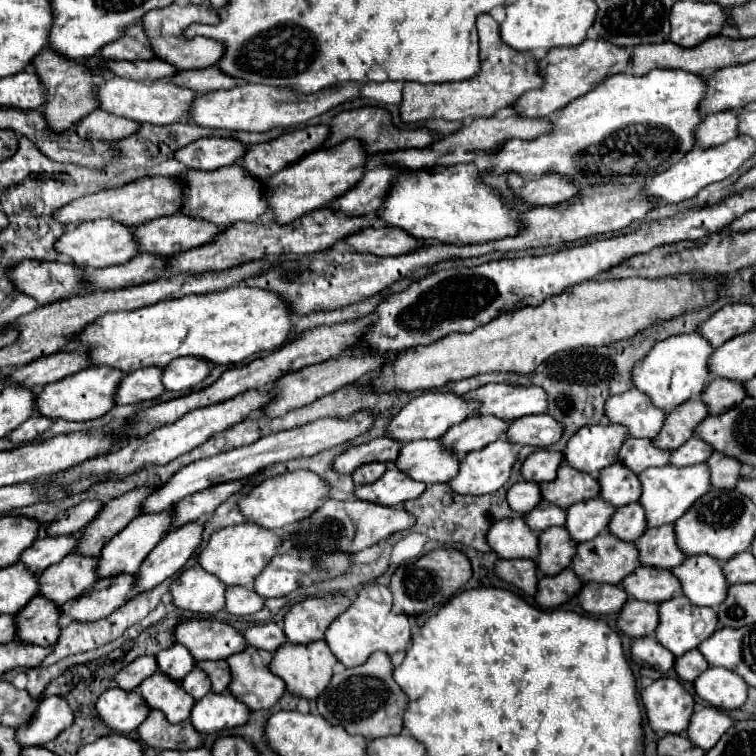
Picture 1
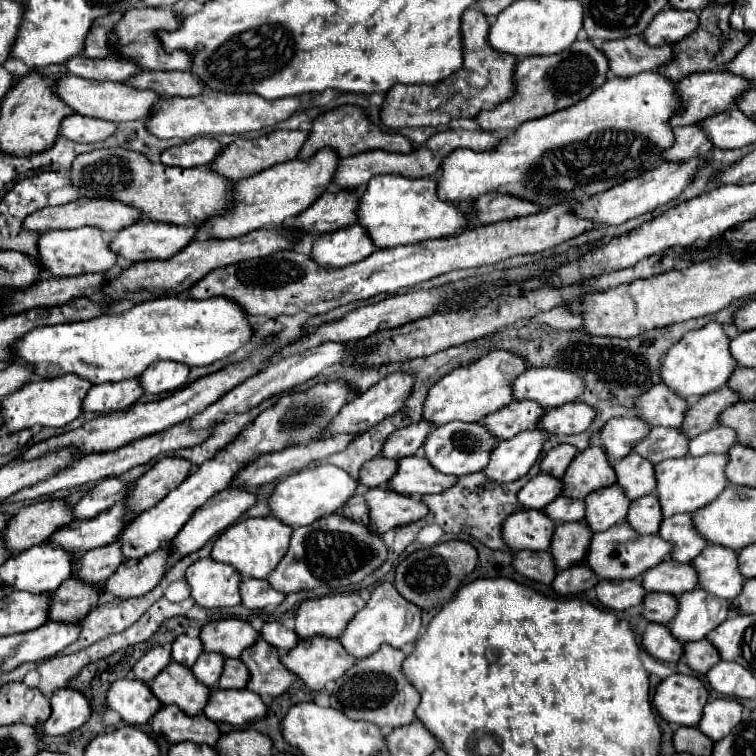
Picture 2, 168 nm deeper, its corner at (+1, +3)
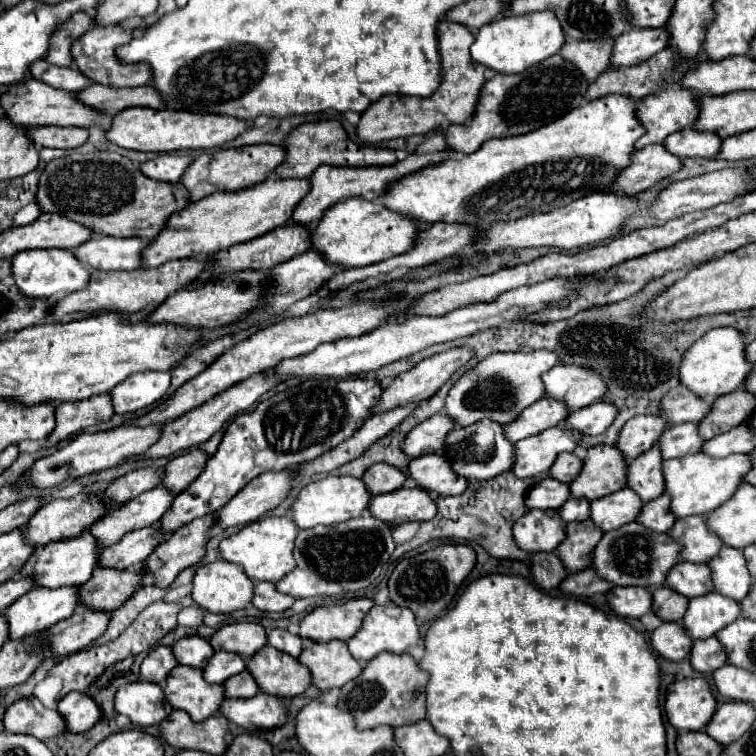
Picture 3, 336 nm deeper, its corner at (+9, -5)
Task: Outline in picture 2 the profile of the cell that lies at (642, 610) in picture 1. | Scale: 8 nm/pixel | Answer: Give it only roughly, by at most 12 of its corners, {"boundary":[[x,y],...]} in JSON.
{"boundary":[[649,593],[643,617],[655,623],[671,623],[677,615],[677,597]]}

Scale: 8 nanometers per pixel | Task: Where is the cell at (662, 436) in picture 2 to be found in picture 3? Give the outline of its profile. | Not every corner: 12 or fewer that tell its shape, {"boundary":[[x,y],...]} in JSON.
{"boundary":[[697,423],[669,427],[657,441],[663,459],[699,453]]}

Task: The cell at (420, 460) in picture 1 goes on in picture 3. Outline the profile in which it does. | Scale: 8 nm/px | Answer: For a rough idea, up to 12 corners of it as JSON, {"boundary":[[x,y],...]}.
{"boundary":[[481,419],[449,431],[453,473],[491,479],[513,465],[501,425]]}

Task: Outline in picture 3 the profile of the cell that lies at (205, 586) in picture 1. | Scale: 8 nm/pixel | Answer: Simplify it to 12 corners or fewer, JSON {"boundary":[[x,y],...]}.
{"boundary":[[207,563],[193,601],[211,613],[251,603],[253,585],[233,563]]}

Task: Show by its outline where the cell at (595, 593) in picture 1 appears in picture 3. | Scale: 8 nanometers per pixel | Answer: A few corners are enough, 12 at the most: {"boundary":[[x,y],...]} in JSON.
{"boundary":[[613,587],[607,605],[619,617],[643,617],[651,597],[641,587]]}

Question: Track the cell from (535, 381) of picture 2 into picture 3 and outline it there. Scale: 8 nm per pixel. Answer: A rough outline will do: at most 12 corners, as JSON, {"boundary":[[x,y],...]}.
{"boundary":[[557,365],[541,375],[545,397],[569,411],[599,401],[591,369]]}

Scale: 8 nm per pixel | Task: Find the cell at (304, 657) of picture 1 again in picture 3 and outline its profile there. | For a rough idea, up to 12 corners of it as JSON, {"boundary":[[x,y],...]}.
{"boundary":[[305,641],[299,661],[321,691],[361,673],[343,641]]}

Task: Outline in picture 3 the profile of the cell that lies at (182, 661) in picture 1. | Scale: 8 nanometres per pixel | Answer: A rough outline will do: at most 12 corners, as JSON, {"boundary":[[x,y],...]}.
{"boundary":[[197,635],[179,639],[171,649],[179,665],[203,669],[213,655]]}

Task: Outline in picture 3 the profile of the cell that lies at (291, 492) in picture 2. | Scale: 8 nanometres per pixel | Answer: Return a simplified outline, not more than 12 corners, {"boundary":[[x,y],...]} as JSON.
{"boundary":[[329,475],[291,505],[299,529],[359,517],[369,505],[361,479]]}

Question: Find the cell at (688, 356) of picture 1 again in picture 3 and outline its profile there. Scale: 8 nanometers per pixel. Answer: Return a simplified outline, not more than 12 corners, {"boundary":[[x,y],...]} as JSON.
{"boundary":[[733,327],[683,353],[679,383],[701,399],[741,387],[753,365]]}

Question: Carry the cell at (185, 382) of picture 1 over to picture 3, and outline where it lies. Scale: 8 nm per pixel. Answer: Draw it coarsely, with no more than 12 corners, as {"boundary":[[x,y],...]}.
{"boundary":[[143,371],[113,391],[117,413],[159,401],[171,385],[163,371]]}

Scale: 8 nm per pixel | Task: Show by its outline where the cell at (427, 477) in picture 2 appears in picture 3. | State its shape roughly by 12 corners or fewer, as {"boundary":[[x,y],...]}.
{"boundary":[[443,455],[411,459],[407,477],[431,495],[461,495],[467,479]]}

